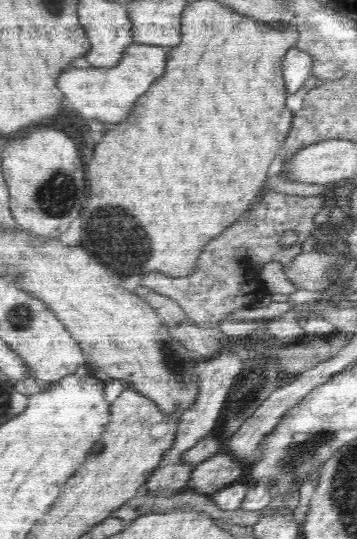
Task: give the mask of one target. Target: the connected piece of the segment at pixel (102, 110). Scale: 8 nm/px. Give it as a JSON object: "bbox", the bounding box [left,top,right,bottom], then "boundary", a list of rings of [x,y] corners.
{"bbox":[56,43,169,124],"boundary":[[[133,43],[123,49],[121,60],[111,68],[70,68],[56,79],[57,86],[74,110],[83,118],[105,124],[126,119],[135,101],[150,87],[155,79],[161,79],[167,68],[169,48]]]}

